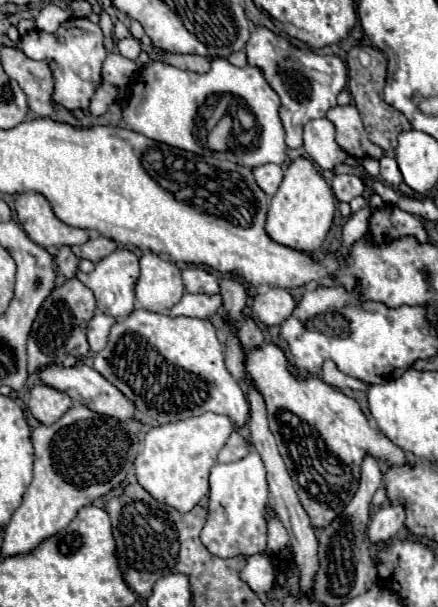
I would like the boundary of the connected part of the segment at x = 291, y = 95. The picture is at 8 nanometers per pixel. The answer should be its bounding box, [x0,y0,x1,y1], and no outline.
[246,27,348,149]

